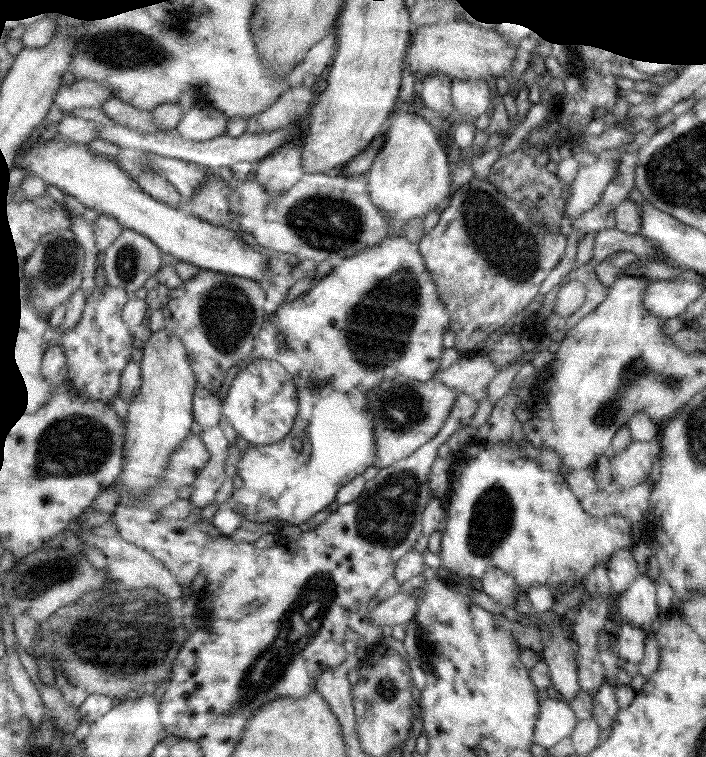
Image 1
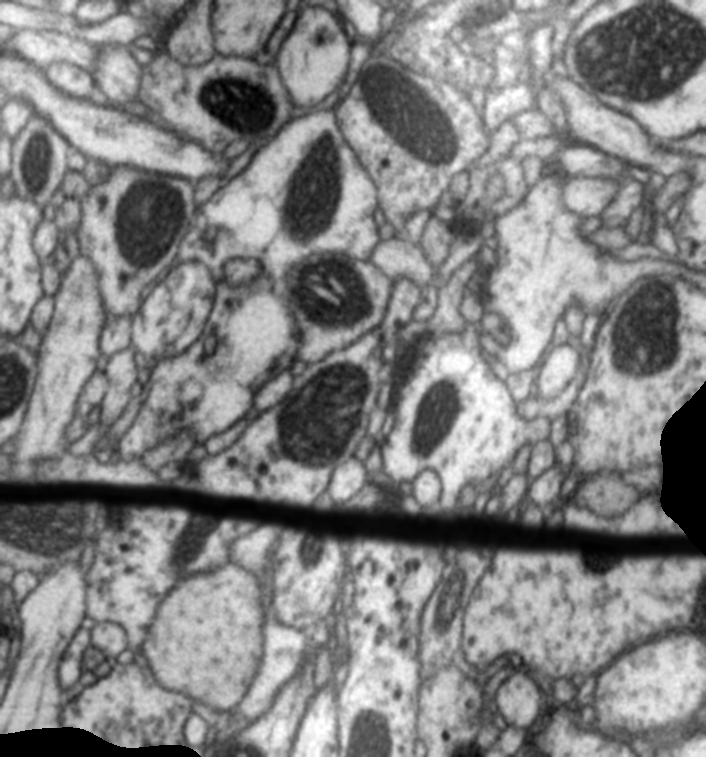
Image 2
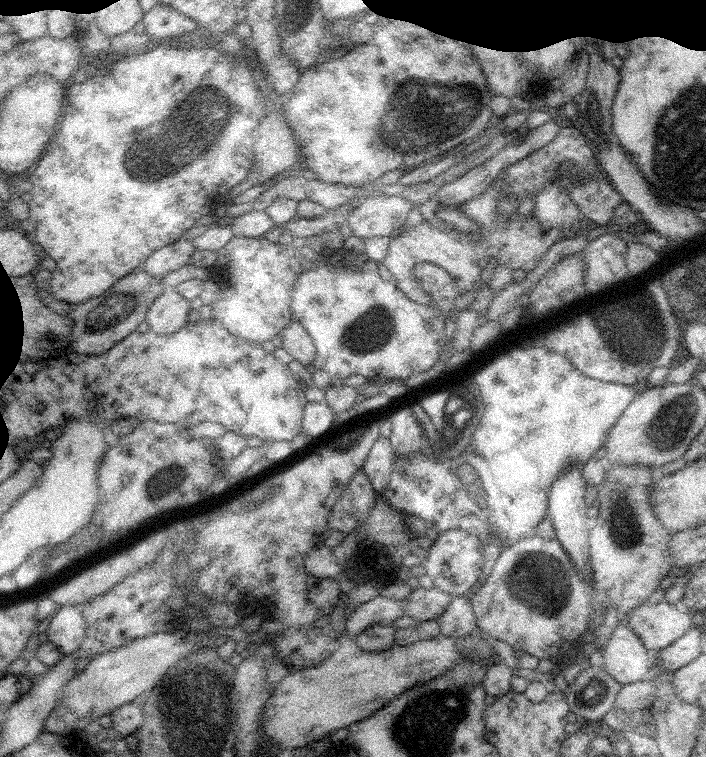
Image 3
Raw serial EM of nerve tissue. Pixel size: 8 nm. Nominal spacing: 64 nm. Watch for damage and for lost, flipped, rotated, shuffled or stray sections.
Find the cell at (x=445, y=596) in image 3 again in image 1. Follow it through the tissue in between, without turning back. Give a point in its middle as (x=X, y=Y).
(x=216, y=440)

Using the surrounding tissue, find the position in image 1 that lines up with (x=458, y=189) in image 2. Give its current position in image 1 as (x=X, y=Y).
(x=534, y=305)

